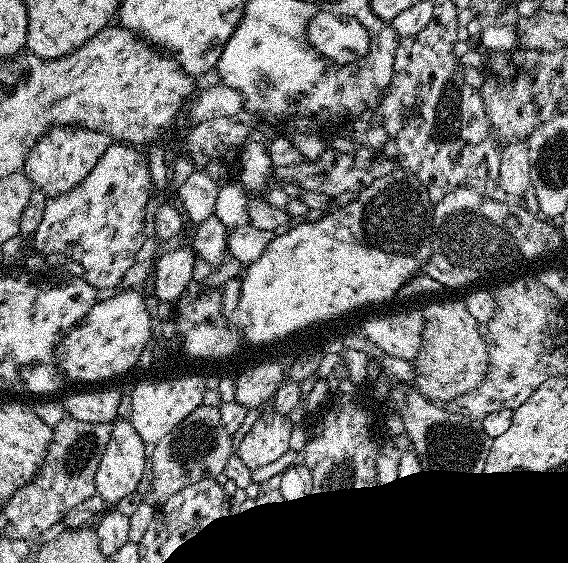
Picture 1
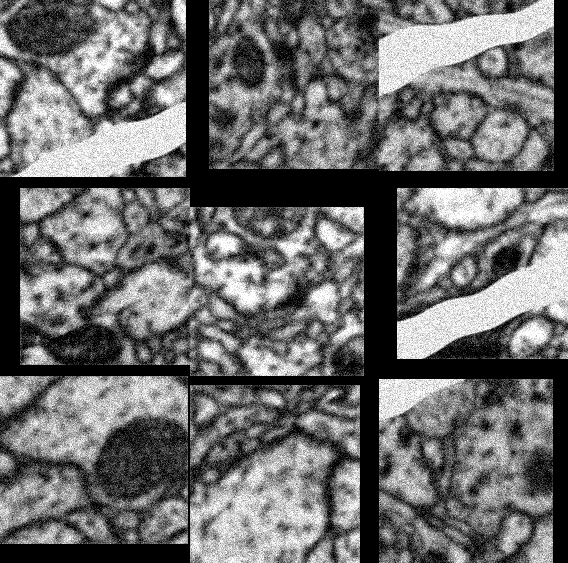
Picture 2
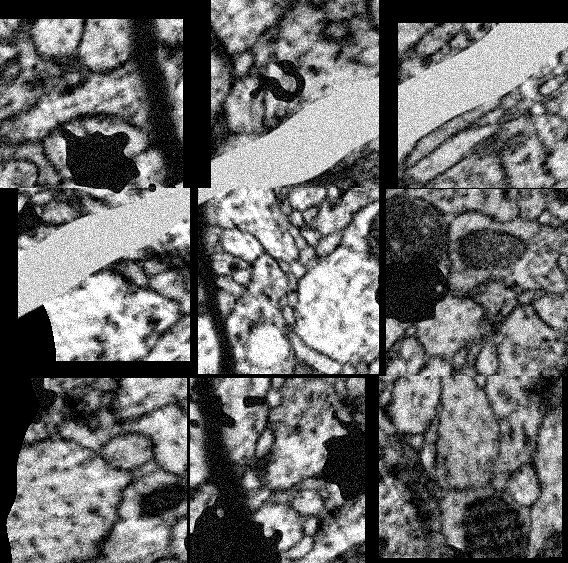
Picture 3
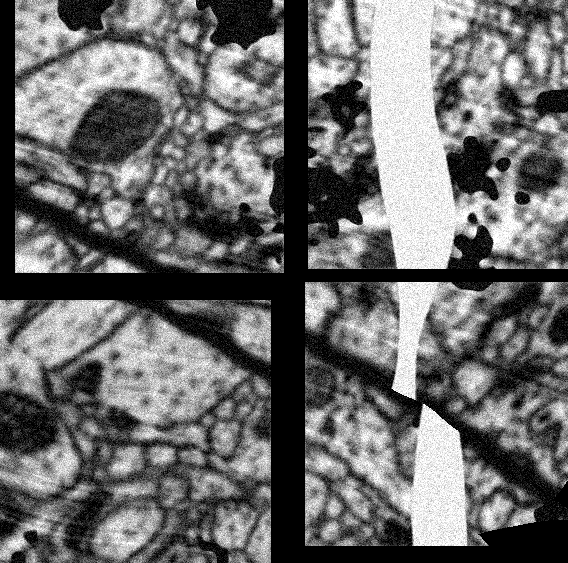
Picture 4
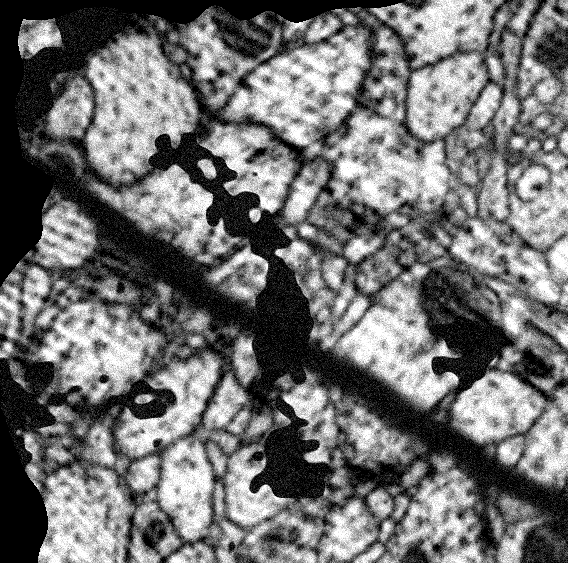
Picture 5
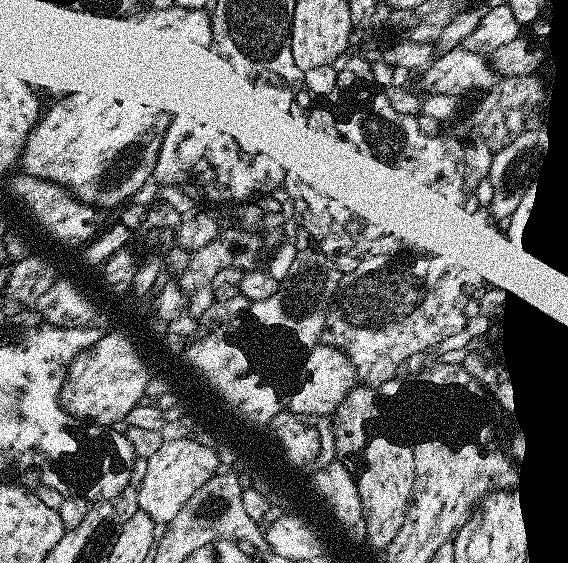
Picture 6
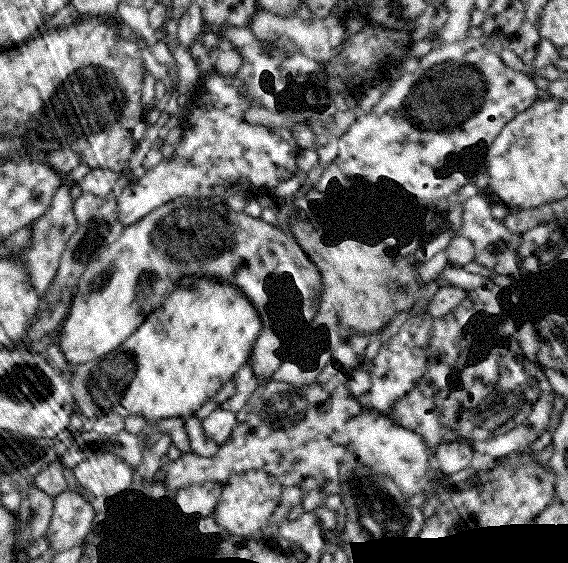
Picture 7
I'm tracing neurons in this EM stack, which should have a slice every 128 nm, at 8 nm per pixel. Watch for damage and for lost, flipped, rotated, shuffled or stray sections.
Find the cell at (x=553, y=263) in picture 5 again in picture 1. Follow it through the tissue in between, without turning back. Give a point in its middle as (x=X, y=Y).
(x=557, y=153)

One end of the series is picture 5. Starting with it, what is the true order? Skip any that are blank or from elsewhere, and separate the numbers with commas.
5, 3, 1, 6, 2, 4, 7

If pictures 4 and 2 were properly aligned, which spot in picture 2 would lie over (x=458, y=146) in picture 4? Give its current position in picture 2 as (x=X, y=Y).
(x=227, y=108)

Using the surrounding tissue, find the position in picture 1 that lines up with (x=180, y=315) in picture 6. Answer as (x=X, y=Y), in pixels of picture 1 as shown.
(x=252, y=214)

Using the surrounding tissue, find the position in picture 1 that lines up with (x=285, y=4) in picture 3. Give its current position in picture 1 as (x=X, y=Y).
(x=271, y=0)

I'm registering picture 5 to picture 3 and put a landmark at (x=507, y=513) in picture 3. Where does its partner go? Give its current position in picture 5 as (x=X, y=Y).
(x=561, y=533)

